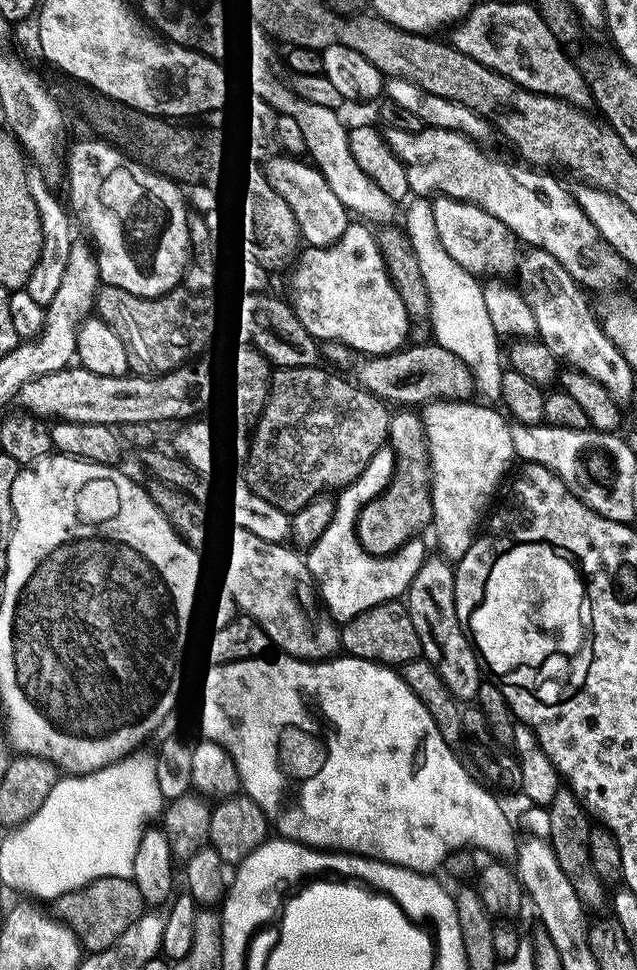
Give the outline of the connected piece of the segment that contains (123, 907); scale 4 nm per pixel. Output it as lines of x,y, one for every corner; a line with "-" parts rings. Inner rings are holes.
98,878
84,888
62,894
54,902
57,913
79,937
81,945
89,953
100,952
114,946
122,934
146,912
142,890
130,878

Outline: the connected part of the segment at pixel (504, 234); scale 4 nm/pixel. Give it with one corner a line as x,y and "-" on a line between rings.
437,195
440,208
433,208
434,222
437,223
438,238
447,254
461,264
465,271
476,278
494,278
517,267
518,240
498,218
477,204
454,200
446,195

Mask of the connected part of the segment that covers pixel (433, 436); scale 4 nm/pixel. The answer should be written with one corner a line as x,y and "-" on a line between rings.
437,402
423,409
422,417
427,432
428,454
431,459
431,495
434,531
440,548
458,562
470,550
478,535
476,527
492,500
492,495
500,488
512,459
516,456
516,440
512,437
513,425
509,417
499,407
487,408
484,404
473,402

